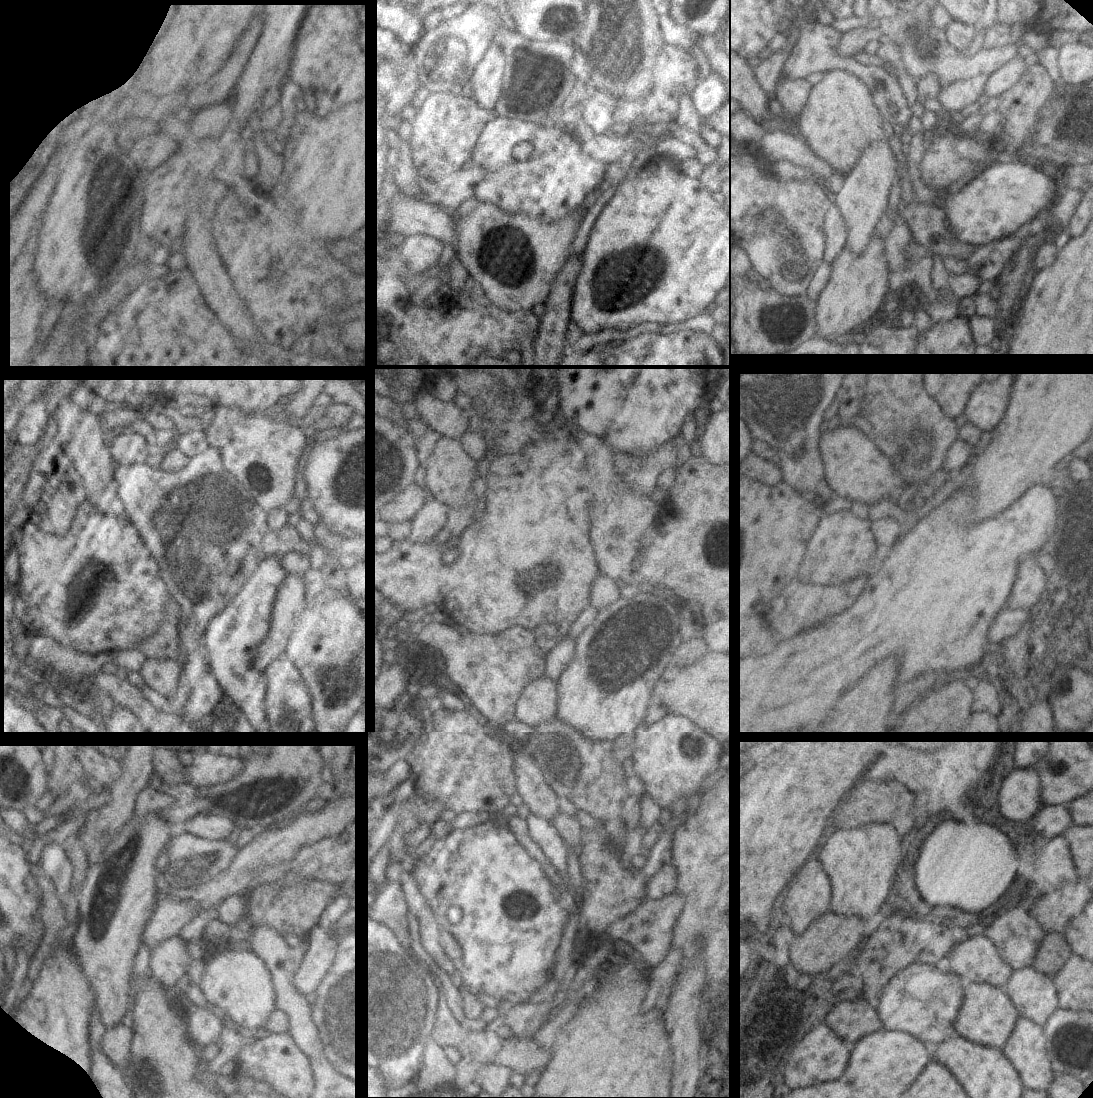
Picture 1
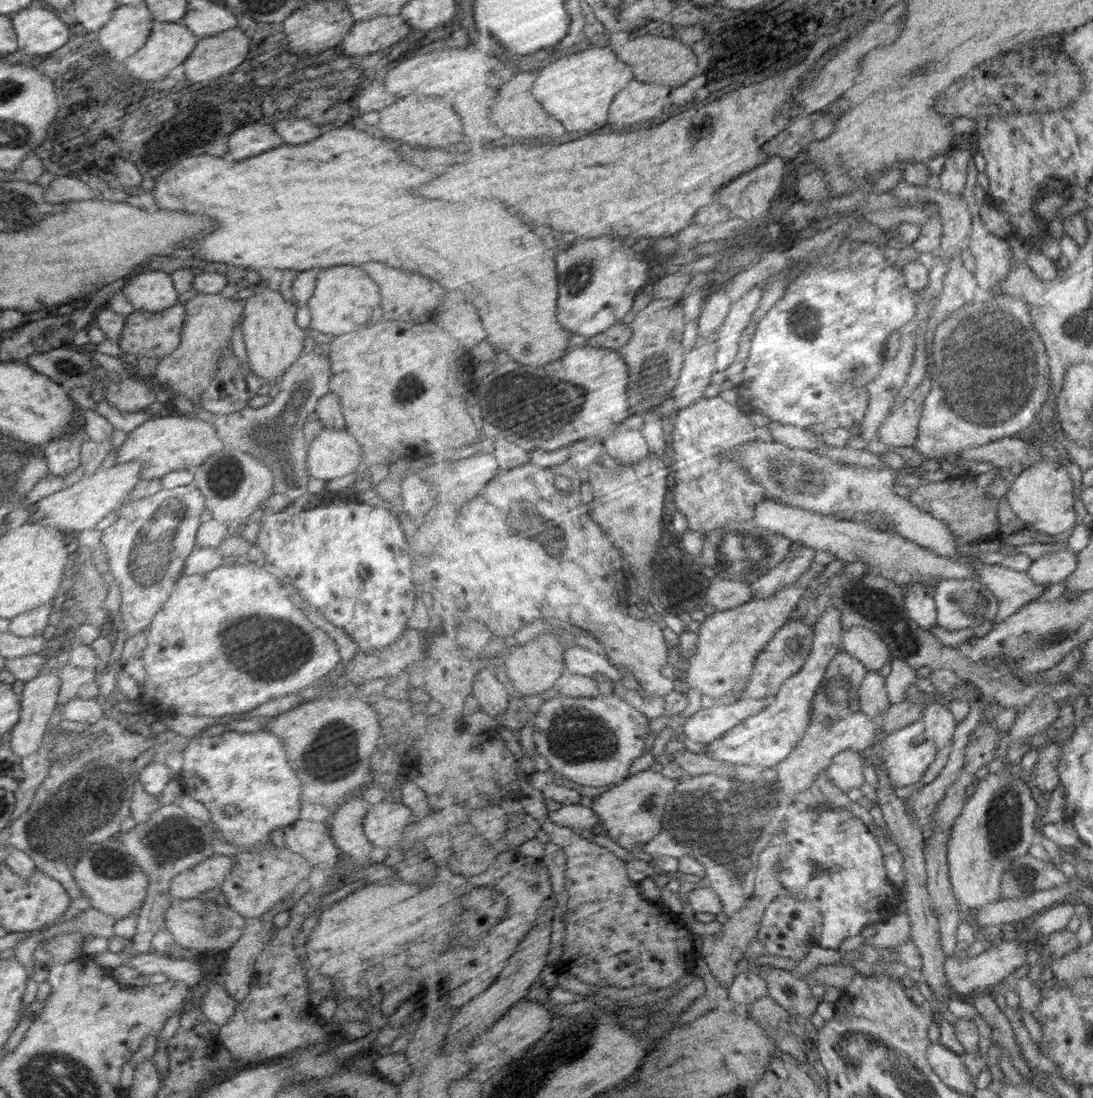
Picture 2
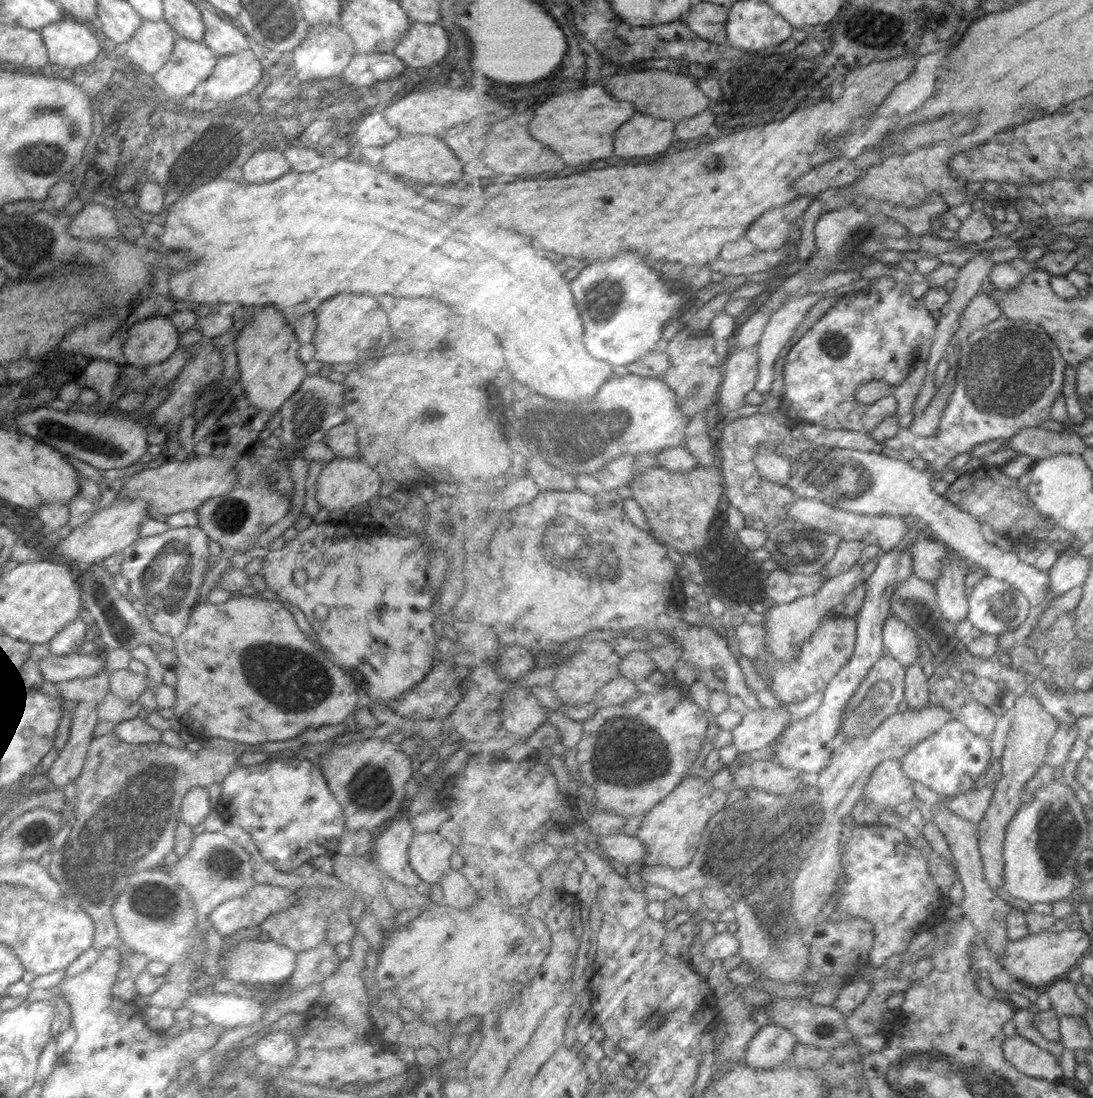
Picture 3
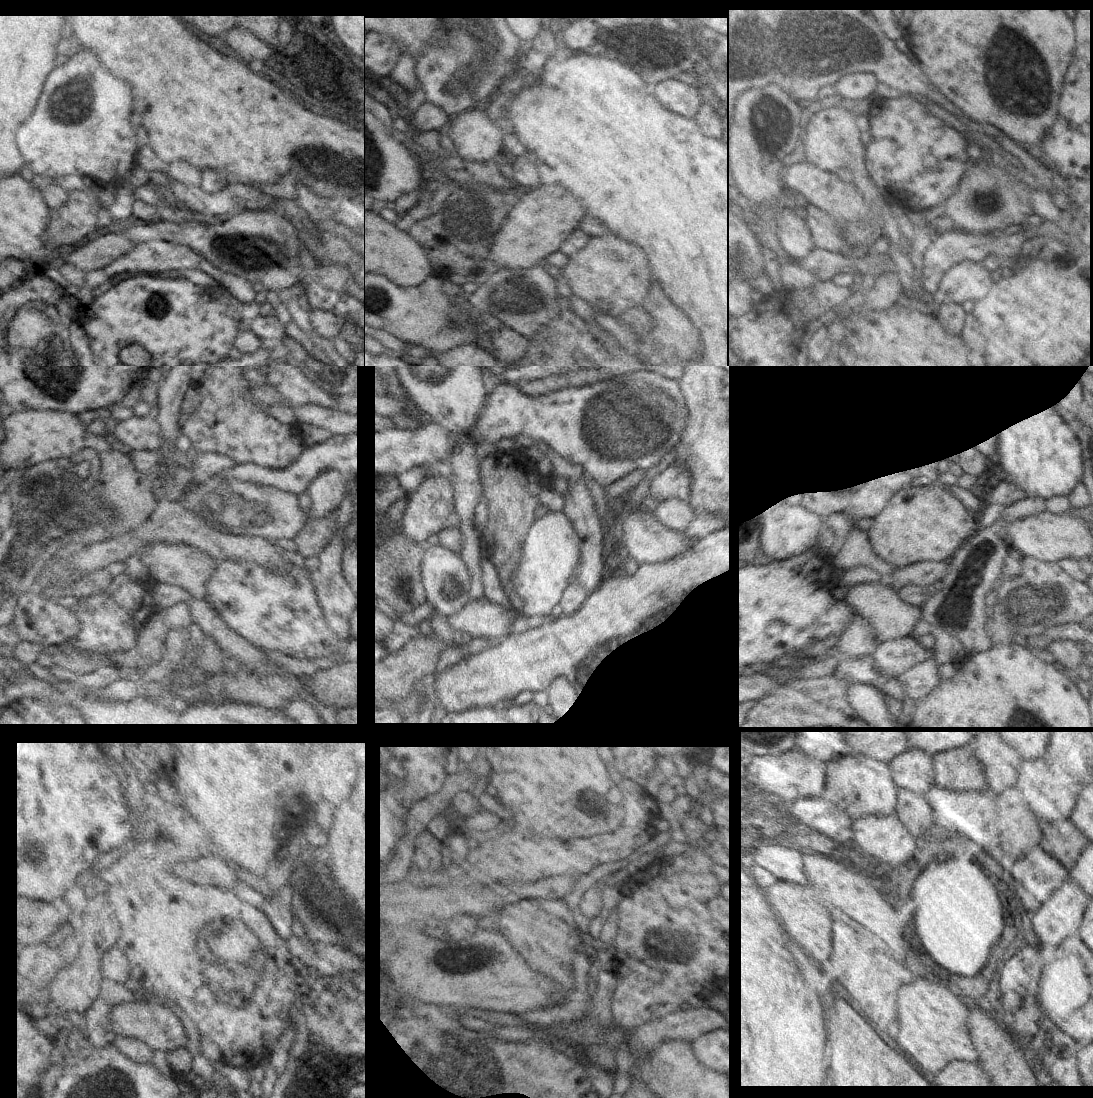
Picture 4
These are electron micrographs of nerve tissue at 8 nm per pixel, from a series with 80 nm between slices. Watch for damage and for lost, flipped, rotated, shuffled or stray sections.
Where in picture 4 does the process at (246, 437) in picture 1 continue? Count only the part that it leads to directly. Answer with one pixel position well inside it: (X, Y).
(36, 437)

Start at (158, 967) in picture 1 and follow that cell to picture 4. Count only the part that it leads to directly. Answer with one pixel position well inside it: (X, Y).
(484, 619)

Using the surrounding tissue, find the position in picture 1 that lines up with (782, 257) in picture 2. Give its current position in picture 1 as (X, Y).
(576, 922)

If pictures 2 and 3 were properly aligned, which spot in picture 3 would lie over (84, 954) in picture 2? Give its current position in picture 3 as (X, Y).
(112, 996)

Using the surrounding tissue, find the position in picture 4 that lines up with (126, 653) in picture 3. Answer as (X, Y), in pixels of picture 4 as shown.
(931, 627)

